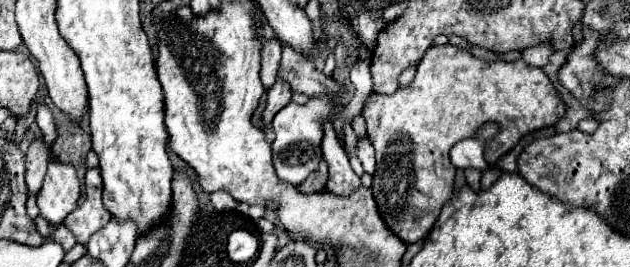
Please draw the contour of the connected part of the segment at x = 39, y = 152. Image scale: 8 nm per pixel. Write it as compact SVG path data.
M33 139L29 151L25 153L25 167L27 167L27 191L37 193L41 189L41 183L47 173L47 165L51 161L53 145L47 145L45 139Z

